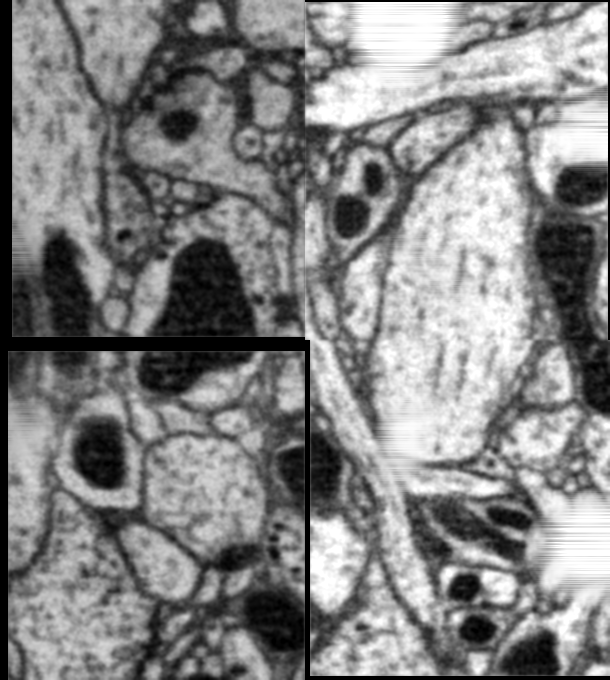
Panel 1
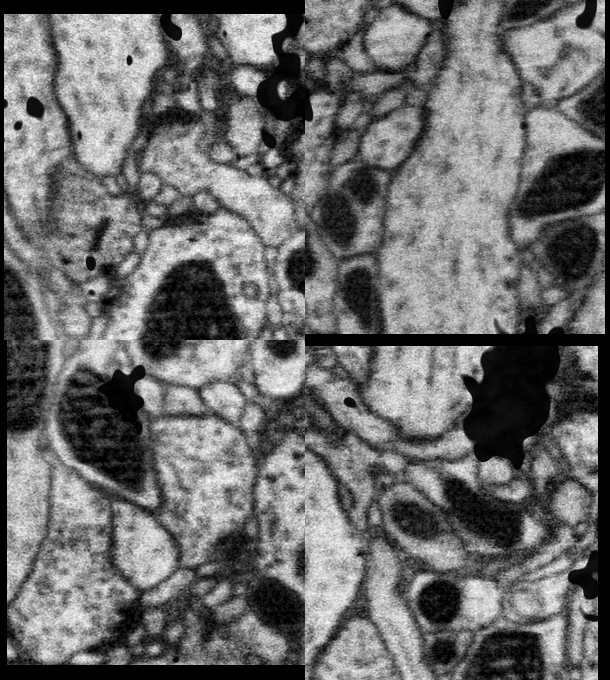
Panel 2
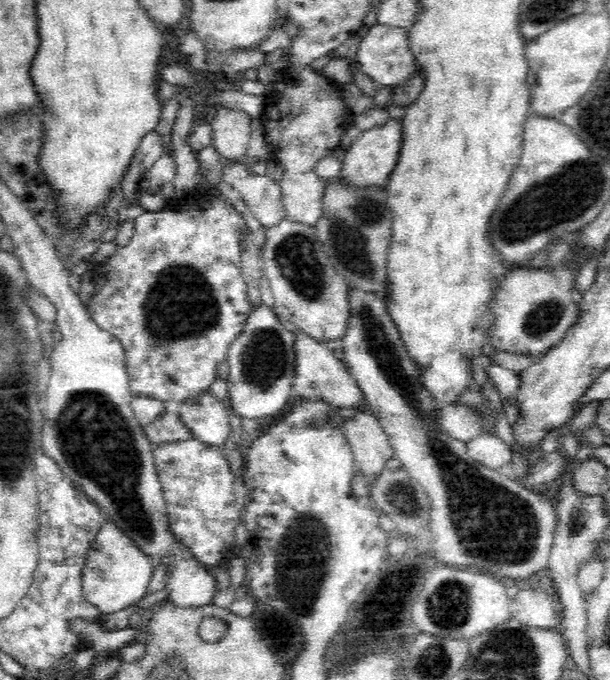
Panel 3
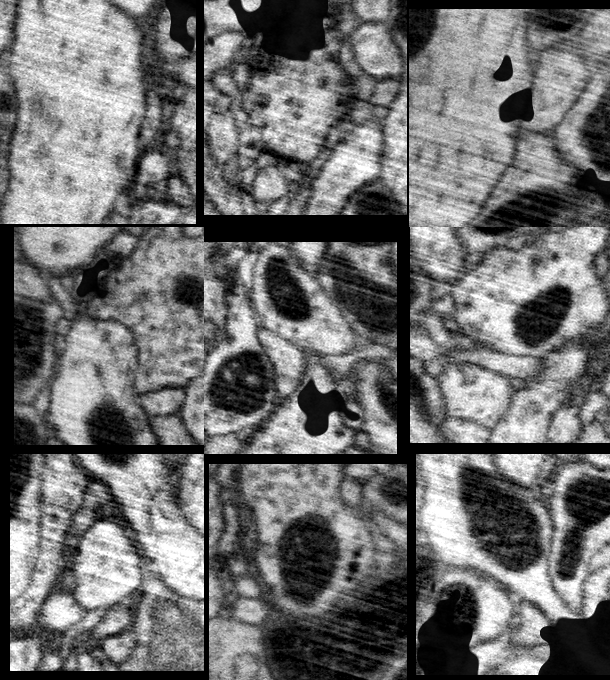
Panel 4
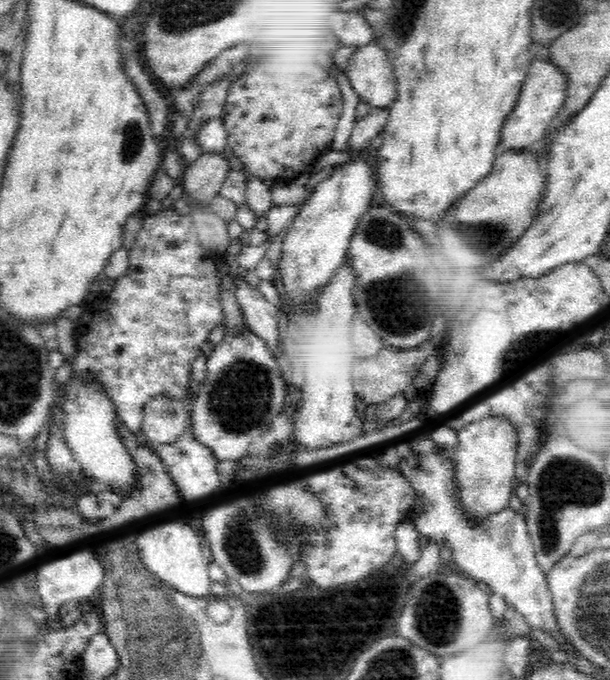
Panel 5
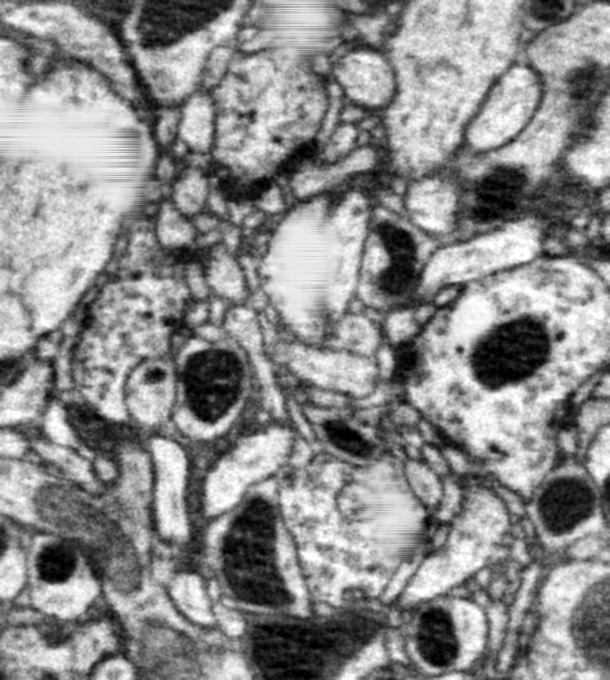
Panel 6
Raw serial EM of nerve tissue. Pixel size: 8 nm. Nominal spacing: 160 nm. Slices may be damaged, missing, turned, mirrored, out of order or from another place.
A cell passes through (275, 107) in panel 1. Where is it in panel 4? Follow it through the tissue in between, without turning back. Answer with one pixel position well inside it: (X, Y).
(222, 134)

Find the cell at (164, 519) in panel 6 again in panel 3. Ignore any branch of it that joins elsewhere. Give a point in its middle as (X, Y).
(208, 420)

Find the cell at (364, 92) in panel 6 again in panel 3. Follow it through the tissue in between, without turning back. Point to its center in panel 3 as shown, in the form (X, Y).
(384, 53)

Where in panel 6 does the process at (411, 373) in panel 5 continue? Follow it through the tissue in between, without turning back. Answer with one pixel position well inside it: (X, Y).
(332, 369)

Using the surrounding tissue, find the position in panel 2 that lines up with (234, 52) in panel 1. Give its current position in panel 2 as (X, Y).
(226, 69)

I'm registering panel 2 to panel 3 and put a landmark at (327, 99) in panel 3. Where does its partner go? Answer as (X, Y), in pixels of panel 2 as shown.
(322, 92)

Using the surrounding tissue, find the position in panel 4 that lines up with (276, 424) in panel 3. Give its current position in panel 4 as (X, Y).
(266, 438)

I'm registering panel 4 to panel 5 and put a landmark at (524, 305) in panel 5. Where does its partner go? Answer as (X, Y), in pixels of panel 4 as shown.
(518, 274)

